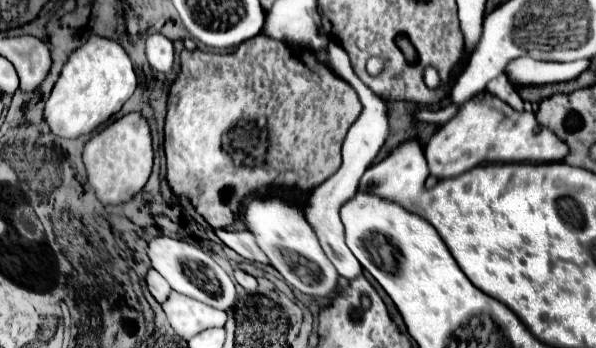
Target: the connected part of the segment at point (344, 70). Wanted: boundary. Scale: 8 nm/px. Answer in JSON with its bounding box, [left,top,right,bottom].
[305,44,389,280]

